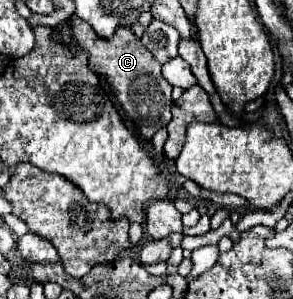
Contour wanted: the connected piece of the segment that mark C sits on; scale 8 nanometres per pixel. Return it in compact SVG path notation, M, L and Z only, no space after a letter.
M71 18L65 24L71 28L71 40L91 56L89 68L95 74L101 72L107 78L125 114L137 122L141 136L147 140L153 138L153 134L171 120L171 106L173 106L171 98L173 86L165 82L161 74L161 64L157 64L153 54L145 50L141 40L133 34L131 26L121 26L121 30L117 30L113 38L97 38L97 34L93 34L93 28L87 22L81 22L79 18Z

